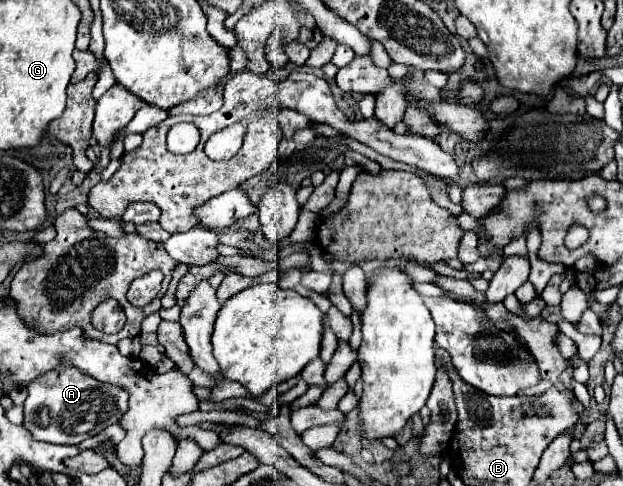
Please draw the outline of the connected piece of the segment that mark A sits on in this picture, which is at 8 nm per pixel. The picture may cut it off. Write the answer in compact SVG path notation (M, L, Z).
M58 366L58 370L48 370L42 374L42 378L36 378L28 390L28 398L24 402L24 426L32 432L36 440L52 442L52 444L80 444L92 436L98 436L108 426L118 424L122 420L122 414L126 414L128 406L128 394L126 390L120 390L122 386L110 386L106 382L98 382L96 378L90 378L90 374L82 374L80 370L74 370L72 366Z

